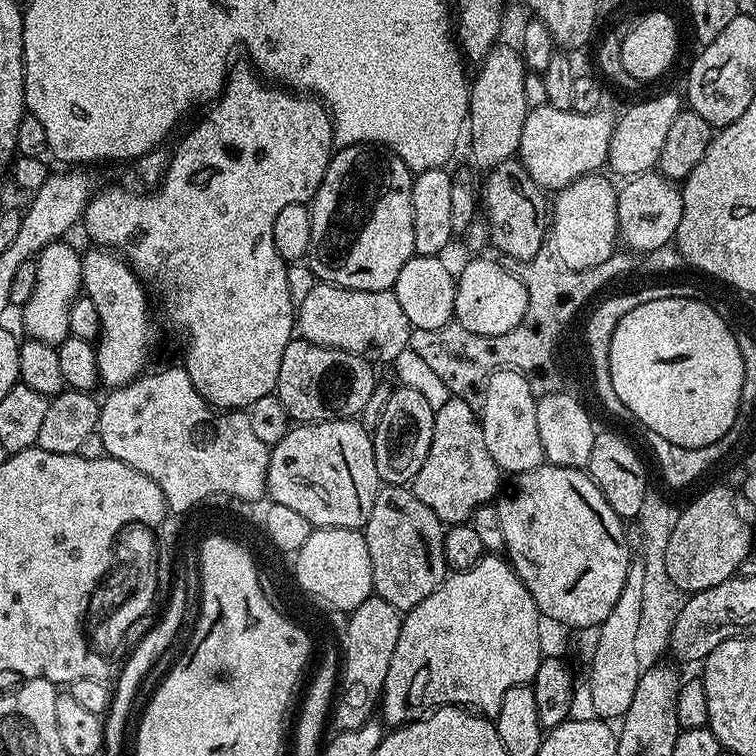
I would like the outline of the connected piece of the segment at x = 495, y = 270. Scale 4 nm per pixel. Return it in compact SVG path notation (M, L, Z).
M472 260L456 276L455 323L479 336L506 334L506 330L514 330L526 314L528 295L523 279L496 260Z

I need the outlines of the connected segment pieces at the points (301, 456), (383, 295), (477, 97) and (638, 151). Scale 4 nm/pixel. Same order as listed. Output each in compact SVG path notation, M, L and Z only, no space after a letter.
M355 419L304 422L289 427L286 438L271 445L267 499L290 506L316 528L363 529L381 487L372 436Z
M316 282L310 294L298 305L296 328L312 344L363 354L369 361L394 362L408 348L412 323L406 318L395 291L359 292Z
M497 46L479 61L480 68L474 72L474 79L468 93L467 131L472 131L472 156L484 167L491 170L503 160L513 159L520 150L520 138L524 123L530 111L522 82L526 75L524 57L515 47Z
M664 92L661 96L652 96L649 100L640 100L632 104L612 125L610 150L608 151L609 169L620 175L620 178L631 178L643 172L653 171L659 165L662 145L666 142L666 134L674 118L682 111L682 100L672 92Z

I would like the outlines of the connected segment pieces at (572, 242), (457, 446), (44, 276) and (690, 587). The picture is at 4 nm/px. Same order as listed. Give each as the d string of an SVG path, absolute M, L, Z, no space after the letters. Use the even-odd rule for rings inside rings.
M593 174L555 193L550 204L550 244L556 247L555 259L559 263L573 272L584 272L613 259L616 244L618 248L617 191L617 185L612 185L604 174Z
M450 398L436 409L430 454L426 454L422 470L418 470L410 485L418 502L430 506L445 526L469 523L474 510L493 503L501 491L501 470L486 446L486 434L482 434L477 409L468 403L464 398Z
M68 242L47 244L36 260L34 294L22 306L24 328L29 337L47 344L59 345L69 336L70 306L81 295L84 282L84 261L81 253L75 252Z
M708 488L697 500L683 505L678 524L670 535L670 542L666 547L666 575L674 582L674 586L685 594L710 590L710 586L718 586L722 582L733 579L744 564L748 551L752 548L752 528L744 521L736 500L728 488Z

